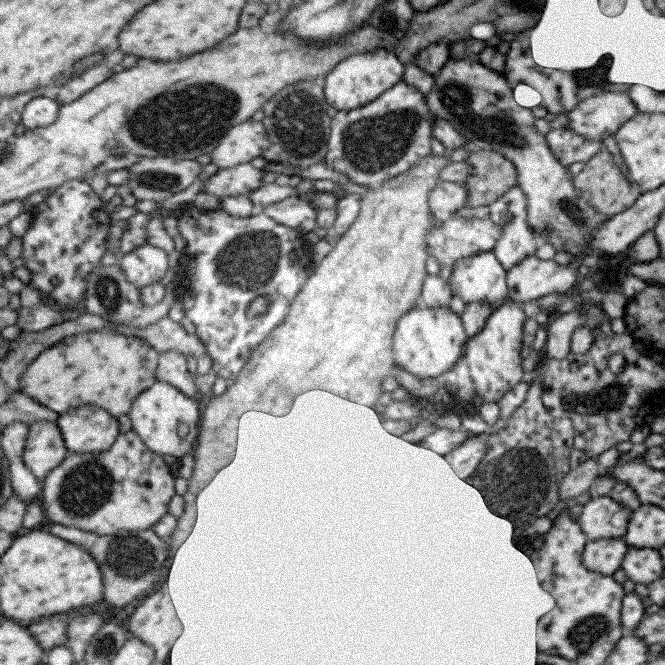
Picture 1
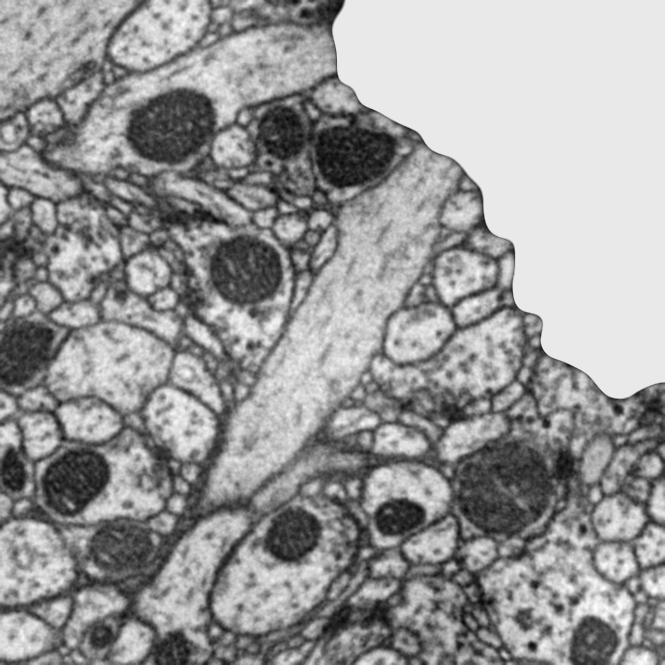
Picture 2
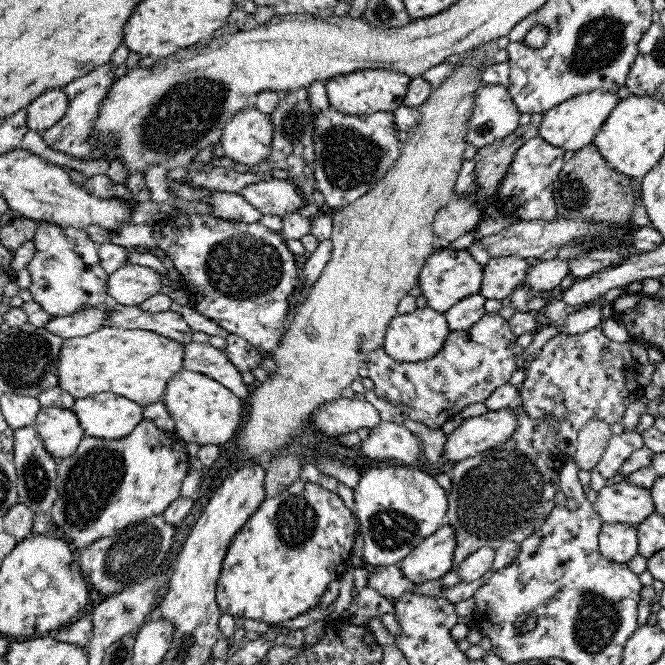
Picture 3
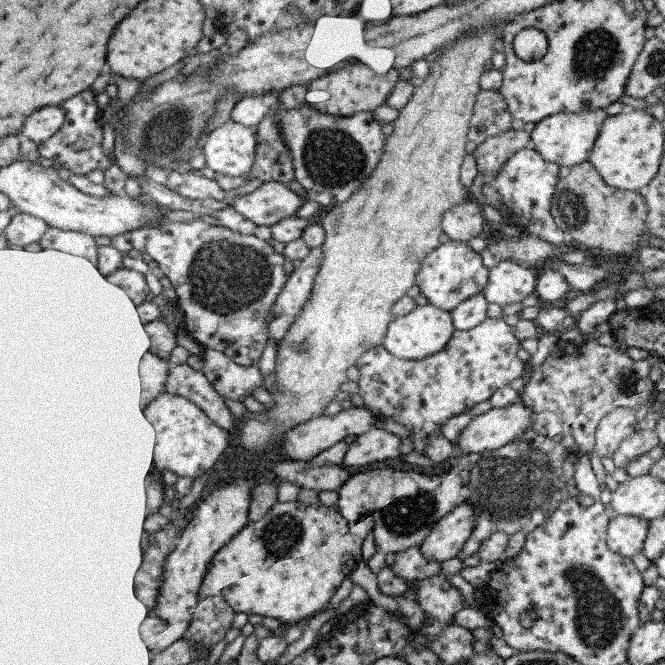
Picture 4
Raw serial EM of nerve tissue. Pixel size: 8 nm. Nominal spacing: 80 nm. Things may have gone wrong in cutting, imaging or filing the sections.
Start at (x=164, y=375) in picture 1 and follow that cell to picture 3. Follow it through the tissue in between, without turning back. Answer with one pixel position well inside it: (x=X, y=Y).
(x=202, y=357)

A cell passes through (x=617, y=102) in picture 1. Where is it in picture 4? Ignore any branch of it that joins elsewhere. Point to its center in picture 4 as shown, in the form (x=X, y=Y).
(x=567, y=139)

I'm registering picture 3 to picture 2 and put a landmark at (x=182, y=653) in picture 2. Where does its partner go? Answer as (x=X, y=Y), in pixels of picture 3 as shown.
(x=191, y=649)

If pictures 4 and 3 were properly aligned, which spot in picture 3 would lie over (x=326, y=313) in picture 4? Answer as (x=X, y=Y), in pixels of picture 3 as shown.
(x=333, y=306)

